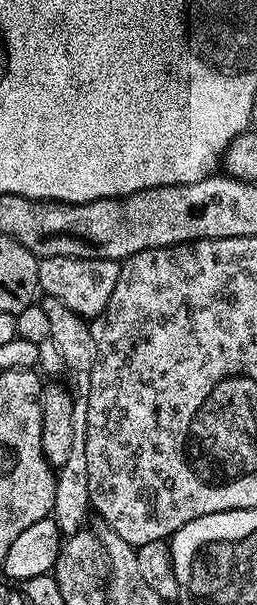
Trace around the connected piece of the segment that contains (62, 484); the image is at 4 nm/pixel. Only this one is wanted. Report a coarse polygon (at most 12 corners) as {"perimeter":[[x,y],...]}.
{"perimeter":[[44,296],[51,339],[73,402],[73,447],[55,479],[60,534],[91,509],[85,463],[87,404],[97,359],[92,326]]}

